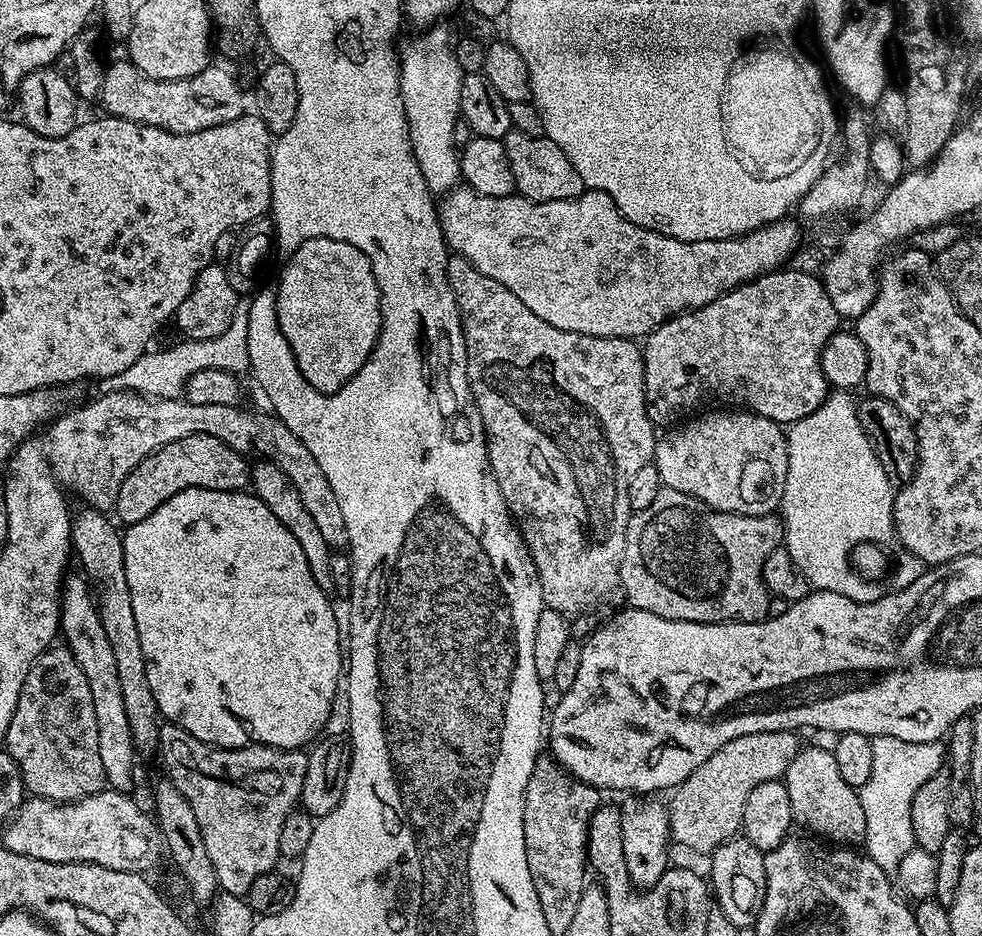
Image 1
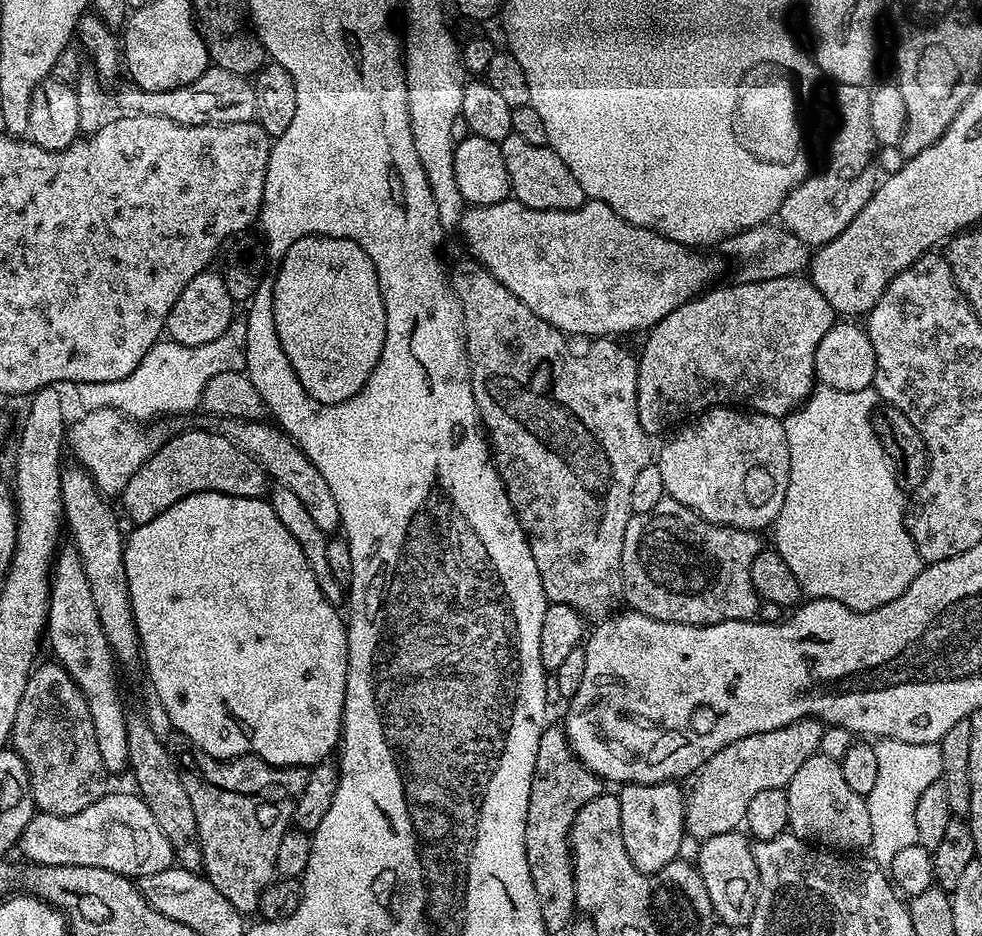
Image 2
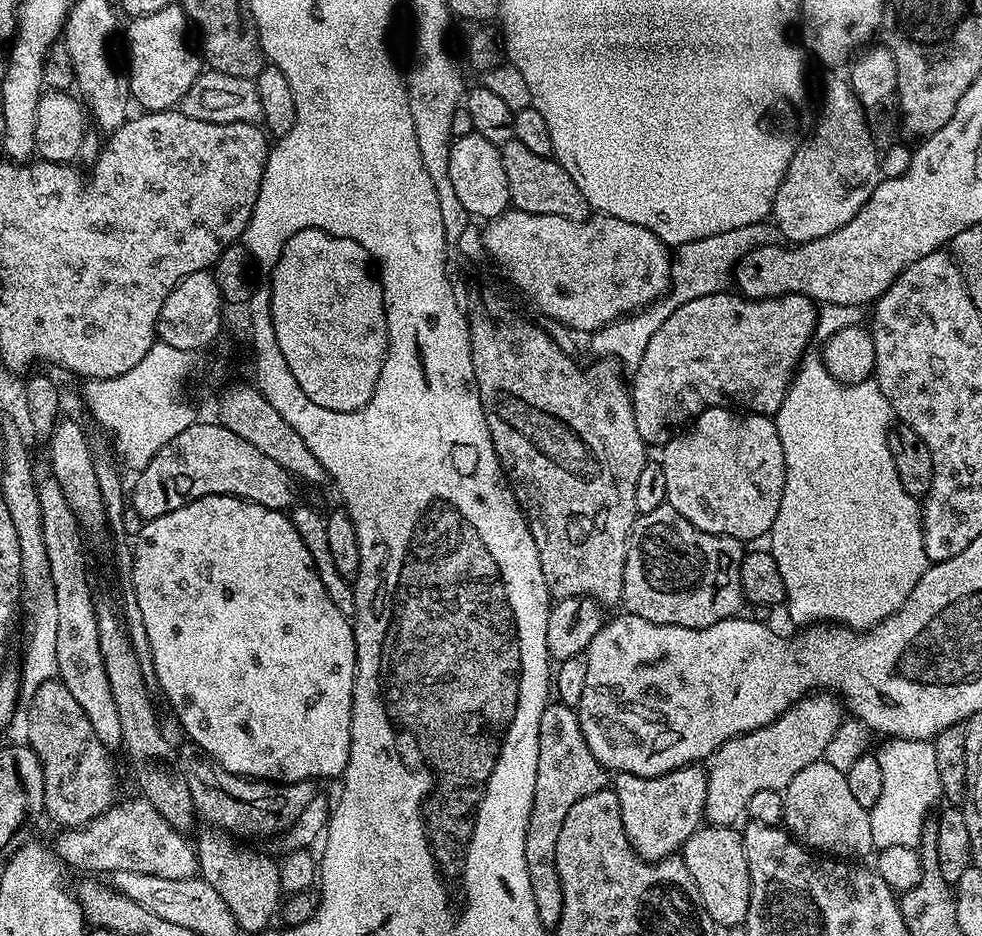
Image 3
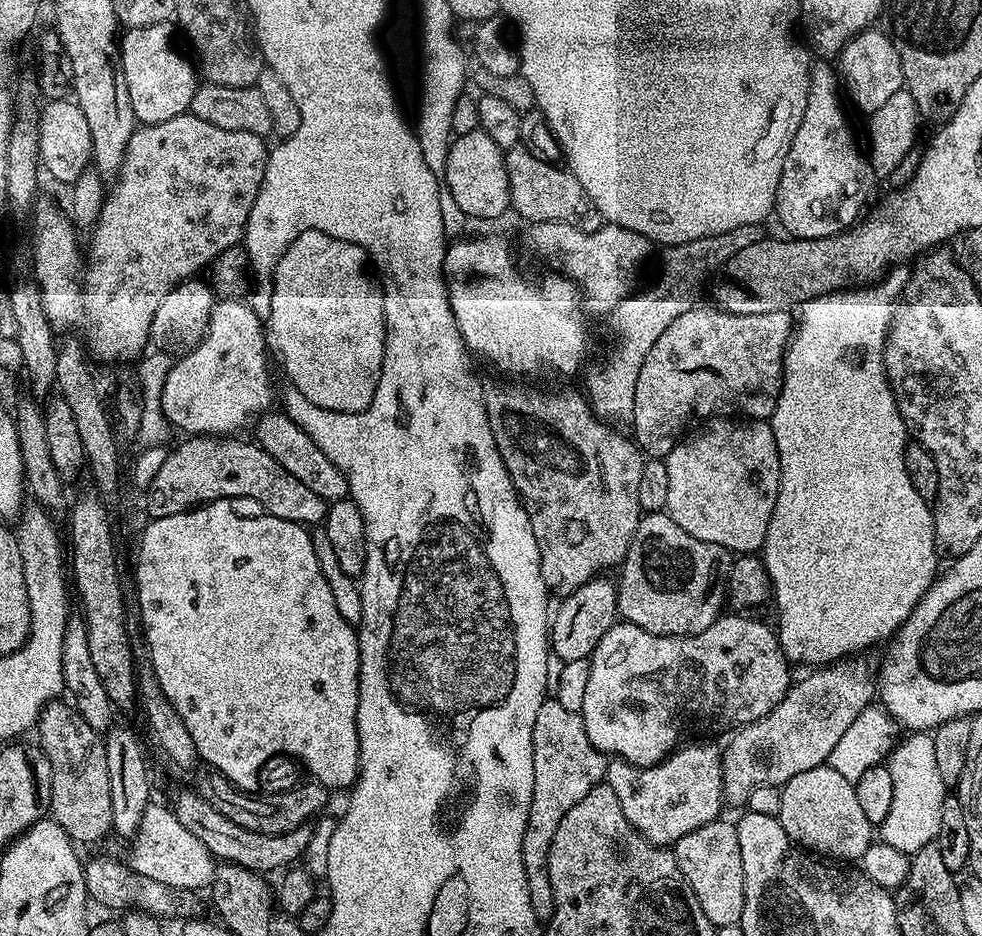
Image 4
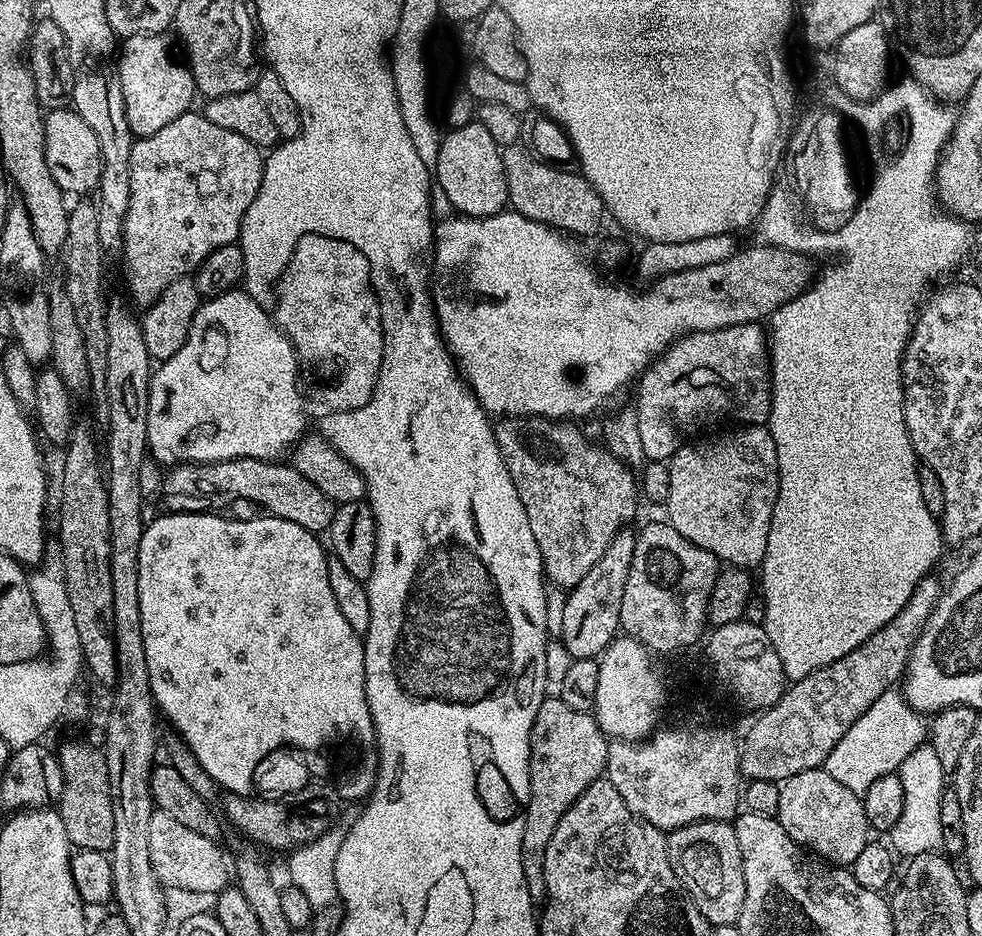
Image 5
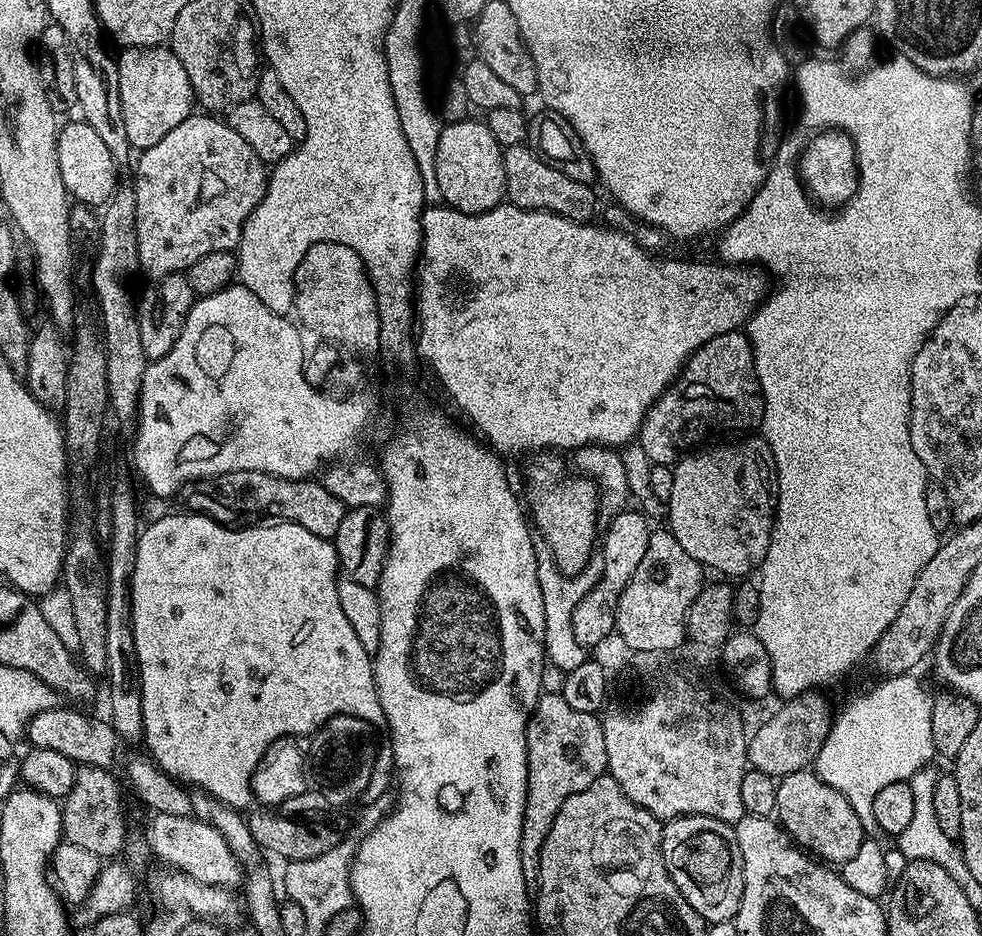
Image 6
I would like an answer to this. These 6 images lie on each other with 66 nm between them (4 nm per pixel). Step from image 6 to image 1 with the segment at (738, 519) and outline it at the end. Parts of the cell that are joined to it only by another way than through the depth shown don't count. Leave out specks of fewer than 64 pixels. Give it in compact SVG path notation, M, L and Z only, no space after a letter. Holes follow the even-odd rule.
M705 411L700 414L705 416L685 419L657 439L654 463L663 487L690 494L713 512L773 515L784 499L788 473L785 429L757 412L716 411L720 412Z

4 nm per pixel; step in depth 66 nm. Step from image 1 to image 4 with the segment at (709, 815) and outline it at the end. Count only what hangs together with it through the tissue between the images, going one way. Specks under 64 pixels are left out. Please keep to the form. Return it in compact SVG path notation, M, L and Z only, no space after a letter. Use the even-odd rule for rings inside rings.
M860 656L841 658L809 671L809 676L789 687L784 700L770 714L733 731L732 741L722 748L724 798L729 805L743 805L758 786L780 788L806 770L827 765L842 734L850 730L862 710L869 708L878 692L877 669Z

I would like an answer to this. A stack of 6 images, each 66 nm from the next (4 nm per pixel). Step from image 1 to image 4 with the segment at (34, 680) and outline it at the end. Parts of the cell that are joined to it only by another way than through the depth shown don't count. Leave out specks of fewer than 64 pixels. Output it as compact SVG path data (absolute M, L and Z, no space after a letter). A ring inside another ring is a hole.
M62 703L48 704L36 721L34 732L40 735L38 746L50 762L51 819L66 830L72 841L83 846L94 843L103 832L112 832L110 766L106 766L105 741L101 733L95 732L71 703Z

